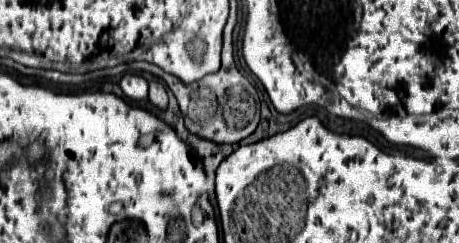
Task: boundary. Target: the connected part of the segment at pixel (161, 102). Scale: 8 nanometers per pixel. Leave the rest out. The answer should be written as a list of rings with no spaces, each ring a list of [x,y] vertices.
[[[150,81],[150,91],[148,91],[148,97],[150,97],[150,103],[156,105],[158,109],[164,109],[168,105],[168,95],[166,95],[166,89],[158,83],[158,81]]]

